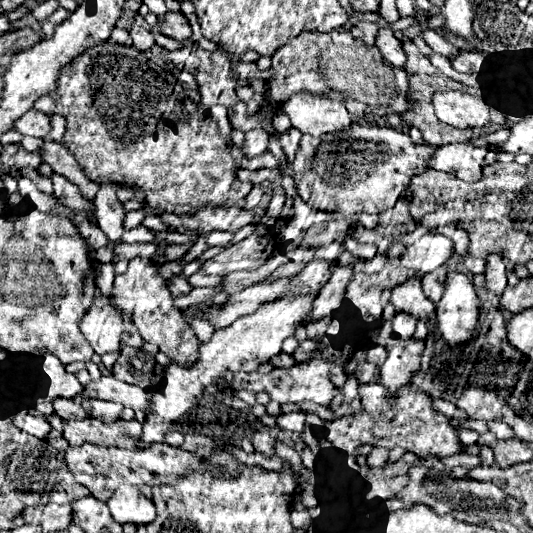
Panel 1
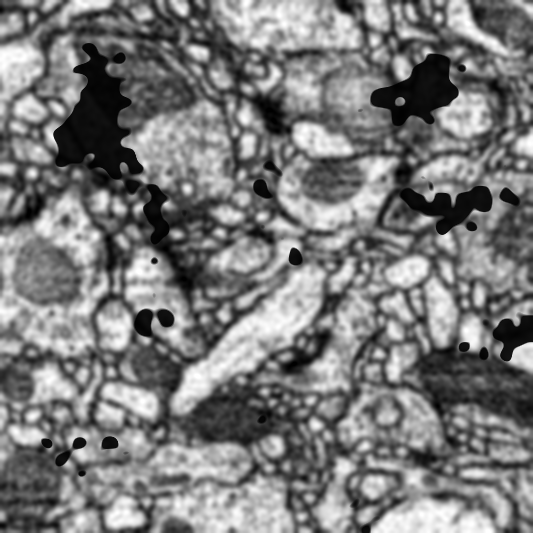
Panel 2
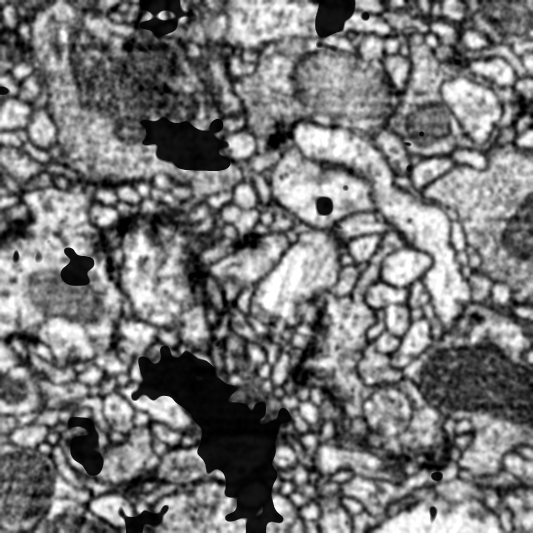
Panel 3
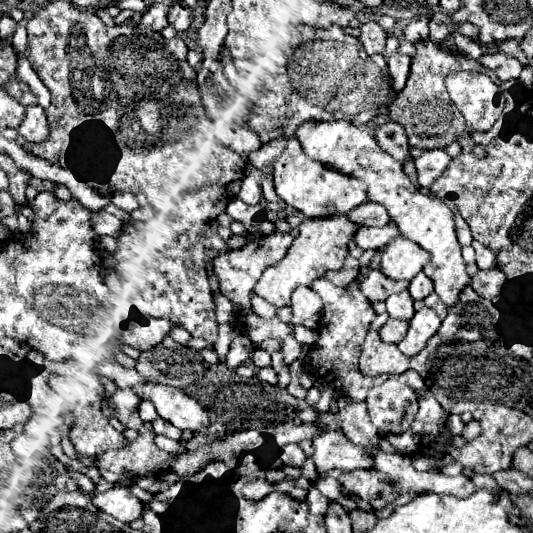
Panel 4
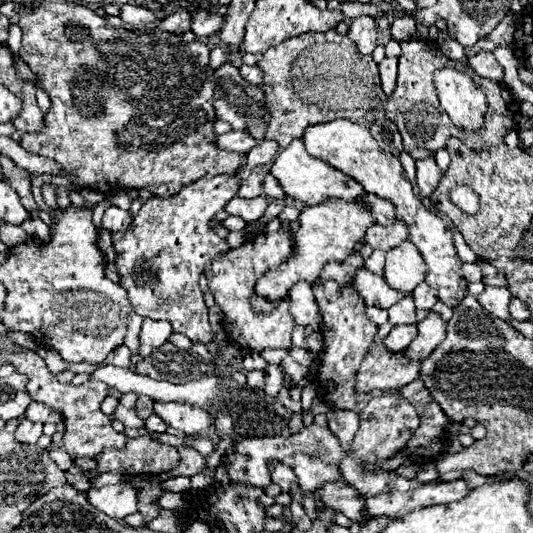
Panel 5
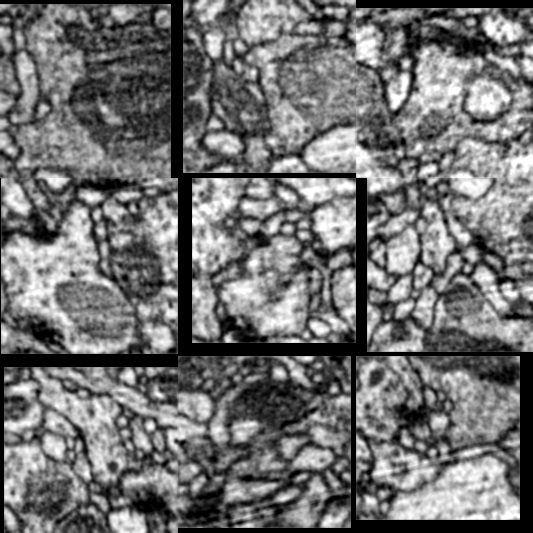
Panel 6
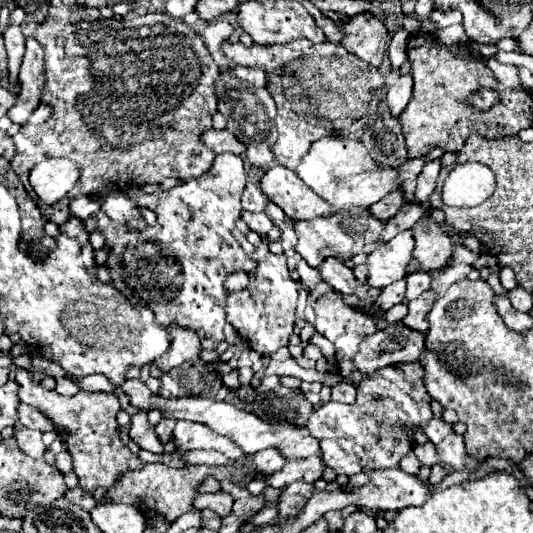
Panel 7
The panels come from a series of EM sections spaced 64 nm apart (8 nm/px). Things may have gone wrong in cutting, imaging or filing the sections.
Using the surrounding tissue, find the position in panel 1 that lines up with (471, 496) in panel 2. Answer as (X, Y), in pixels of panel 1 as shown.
(471, 502)

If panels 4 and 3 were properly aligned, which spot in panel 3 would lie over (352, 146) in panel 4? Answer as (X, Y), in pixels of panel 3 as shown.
(348, 152)

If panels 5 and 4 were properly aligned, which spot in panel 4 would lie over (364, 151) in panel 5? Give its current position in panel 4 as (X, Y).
(363, 154)

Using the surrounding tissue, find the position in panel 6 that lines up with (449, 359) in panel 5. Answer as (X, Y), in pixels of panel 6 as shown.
(440, 337)

